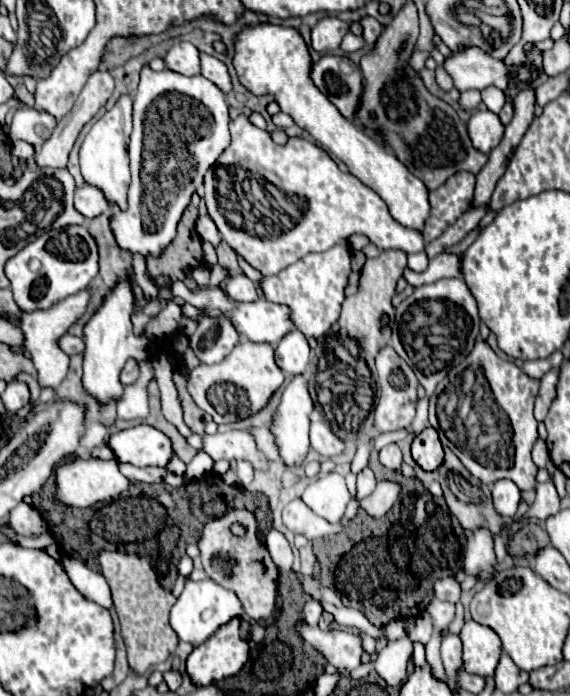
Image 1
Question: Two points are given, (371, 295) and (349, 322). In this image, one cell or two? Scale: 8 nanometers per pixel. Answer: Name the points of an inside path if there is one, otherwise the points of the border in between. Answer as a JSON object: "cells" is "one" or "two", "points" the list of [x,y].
{"cells":"one","points":[[360,308]]}

